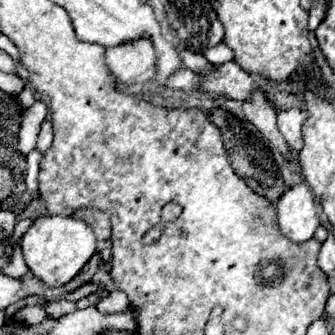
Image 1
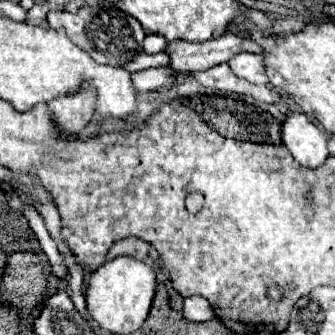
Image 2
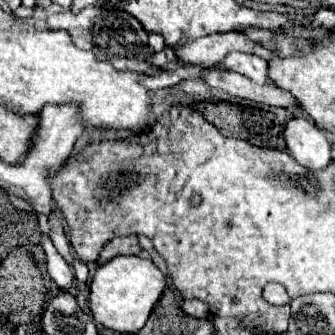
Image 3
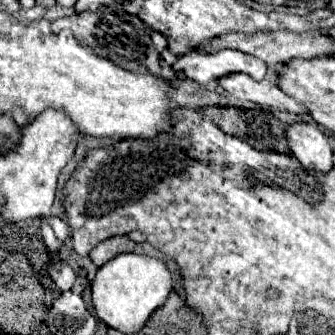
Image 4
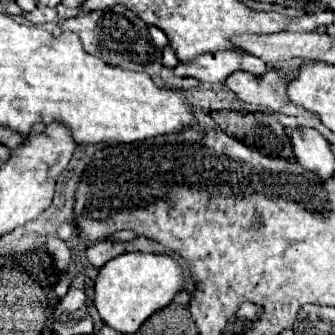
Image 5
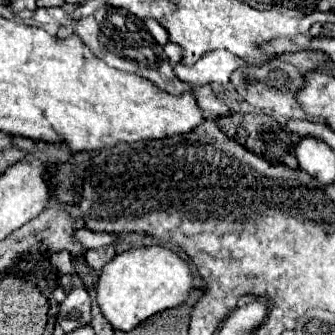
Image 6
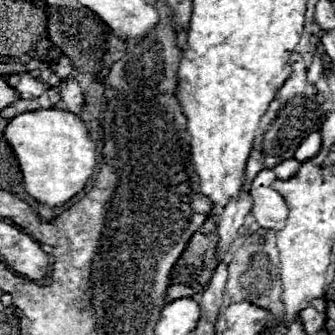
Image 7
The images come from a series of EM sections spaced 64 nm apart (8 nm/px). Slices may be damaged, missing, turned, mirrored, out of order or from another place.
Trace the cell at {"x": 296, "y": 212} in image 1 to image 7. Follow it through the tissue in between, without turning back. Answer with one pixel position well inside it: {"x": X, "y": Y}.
{"x": 175, "y": 321}

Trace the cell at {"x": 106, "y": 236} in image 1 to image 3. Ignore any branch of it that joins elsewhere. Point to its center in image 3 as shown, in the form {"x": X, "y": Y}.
{"x": 123, "y": 245}

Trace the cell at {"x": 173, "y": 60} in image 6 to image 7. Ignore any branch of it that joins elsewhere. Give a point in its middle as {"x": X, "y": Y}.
{"x": 286, "y": 171}

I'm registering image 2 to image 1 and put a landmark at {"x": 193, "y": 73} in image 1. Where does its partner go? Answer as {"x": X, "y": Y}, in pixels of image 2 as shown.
{"x": 139, "y": 74}

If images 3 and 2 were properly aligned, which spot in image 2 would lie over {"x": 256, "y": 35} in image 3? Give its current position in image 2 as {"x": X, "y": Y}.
{"x": 256, "y": 35}

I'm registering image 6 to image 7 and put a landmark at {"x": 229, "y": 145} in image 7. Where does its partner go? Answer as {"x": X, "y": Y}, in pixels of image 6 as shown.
{"x": 148, "y": 105}

